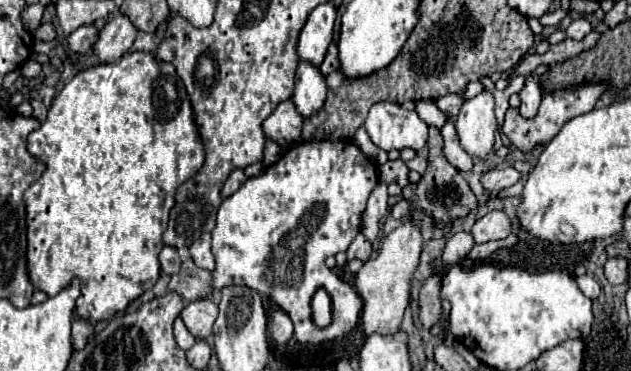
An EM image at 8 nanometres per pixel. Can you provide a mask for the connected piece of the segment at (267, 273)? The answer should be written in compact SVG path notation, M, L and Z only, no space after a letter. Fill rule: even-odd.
M322 140L310 144L300 142L298 146L290 148L266 172L248 178L238 192L222 200L216 214L216 228L212 230L212 254L216 256L212 286L220 290L226 284L240 282L248 288L254 288L262 296L274 298L292 318L294 336L304 344L320 344L350 332L360 318L362 298L352 286L344 284L330 268L326 268L324 260L338 252L346 252L354 236L360 232L362 212L376 184L376 164L350 140ZM318 288L324 288L332 300L332 322L326 328L318 328L312 320L310 300Z

